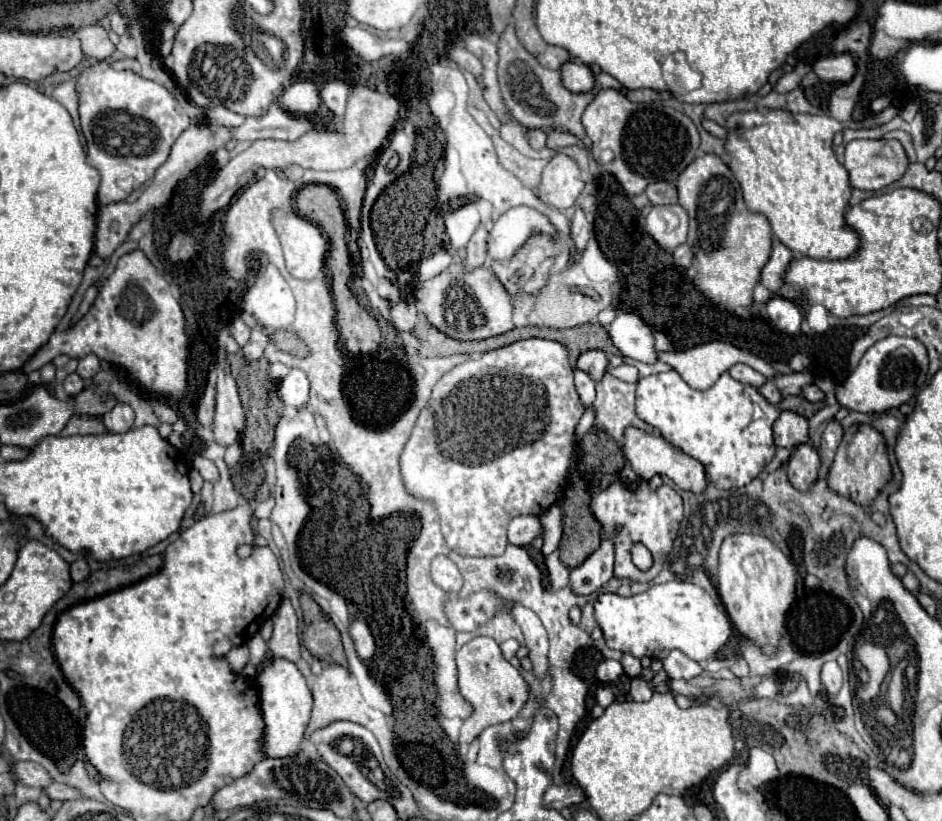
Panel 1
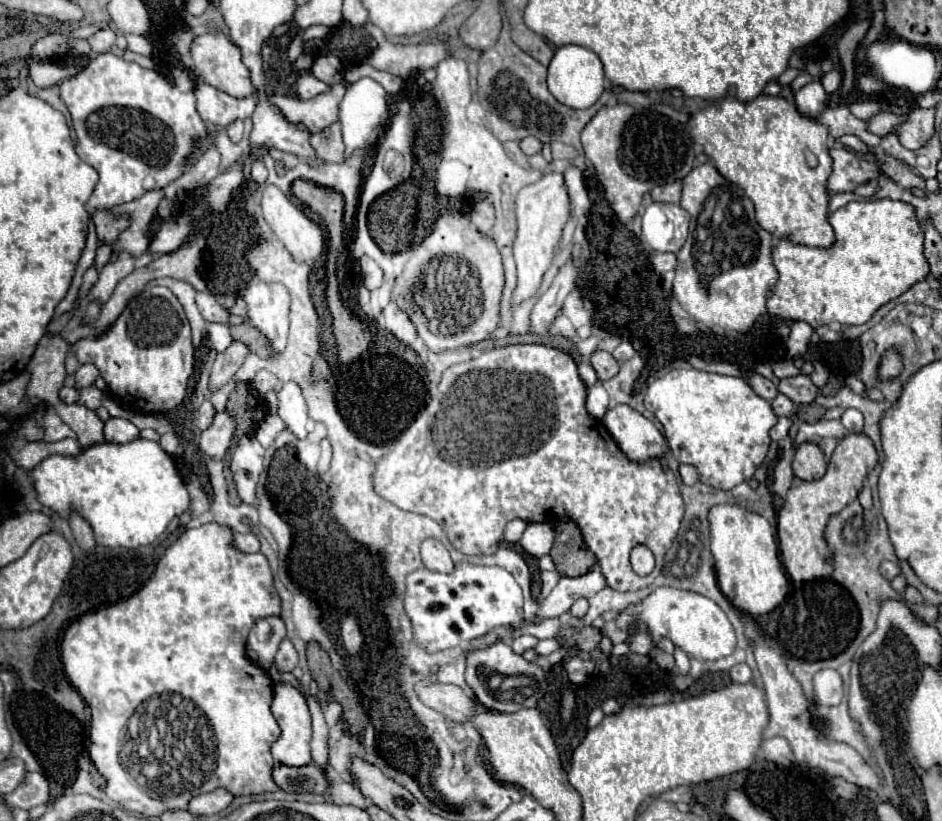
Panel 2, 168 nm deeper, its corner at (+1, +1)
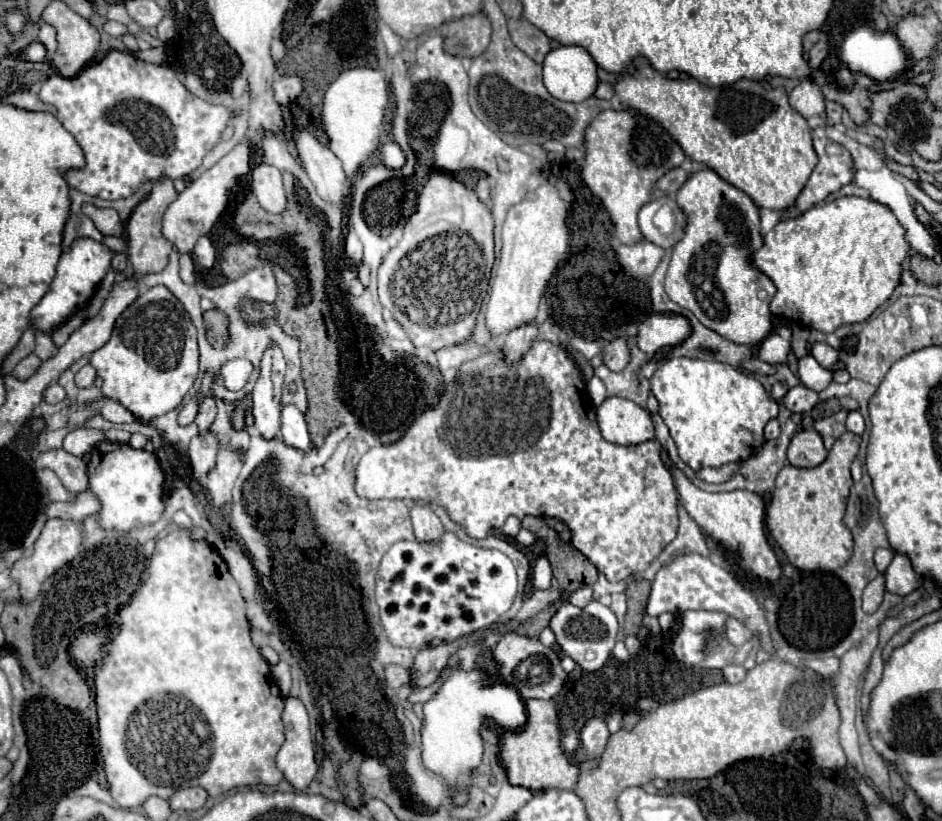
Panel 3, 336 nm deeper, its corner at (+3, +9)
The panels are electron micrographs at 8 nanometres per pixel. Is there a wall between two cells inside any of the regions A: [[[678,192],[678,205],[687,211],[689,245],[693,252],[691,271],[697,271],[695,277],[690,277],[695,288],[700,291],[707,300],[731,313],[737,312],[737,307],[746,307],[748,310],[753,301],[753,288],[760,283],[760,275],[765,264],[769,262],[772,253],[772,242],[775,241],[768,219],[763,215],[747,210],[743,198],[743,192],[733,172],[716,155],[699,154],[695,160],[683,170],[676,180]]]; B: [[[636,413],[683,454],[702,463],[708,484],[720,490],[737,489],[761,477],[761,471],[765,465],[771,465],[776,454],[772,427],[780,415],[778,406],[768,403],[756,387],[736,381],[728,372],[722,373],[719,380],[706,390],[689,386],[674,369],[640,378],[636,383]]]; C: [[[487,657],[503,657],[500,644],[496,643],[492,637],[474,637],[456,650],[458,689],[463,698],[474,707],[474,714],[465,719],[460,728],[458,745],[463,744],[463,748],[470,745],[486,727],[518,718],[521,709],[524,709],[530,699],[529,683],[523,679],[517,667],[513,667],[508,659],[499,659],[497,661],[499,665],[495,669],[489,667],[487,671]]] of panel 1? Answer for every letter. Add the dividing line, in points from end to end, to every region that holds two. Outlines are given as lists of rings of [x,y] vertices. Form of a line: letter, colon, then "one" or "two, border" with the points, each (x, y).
A: one
B: one
C: one

